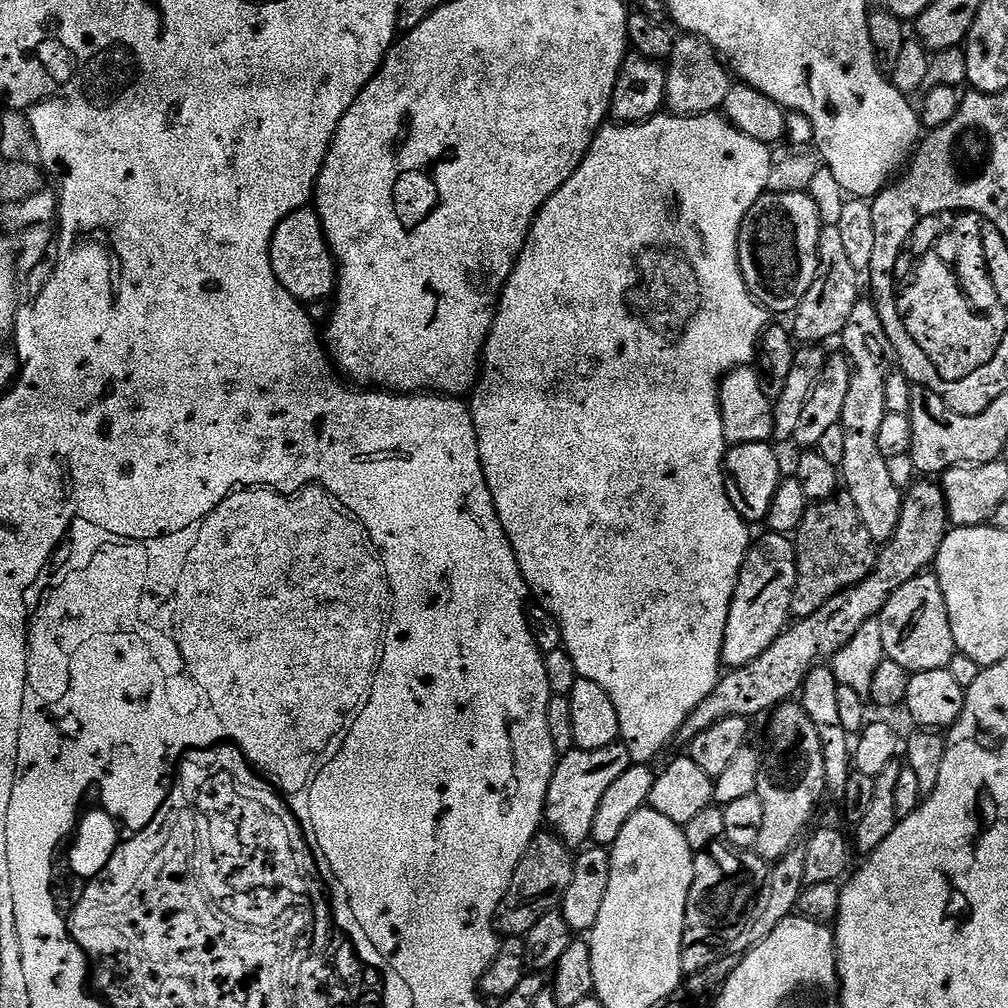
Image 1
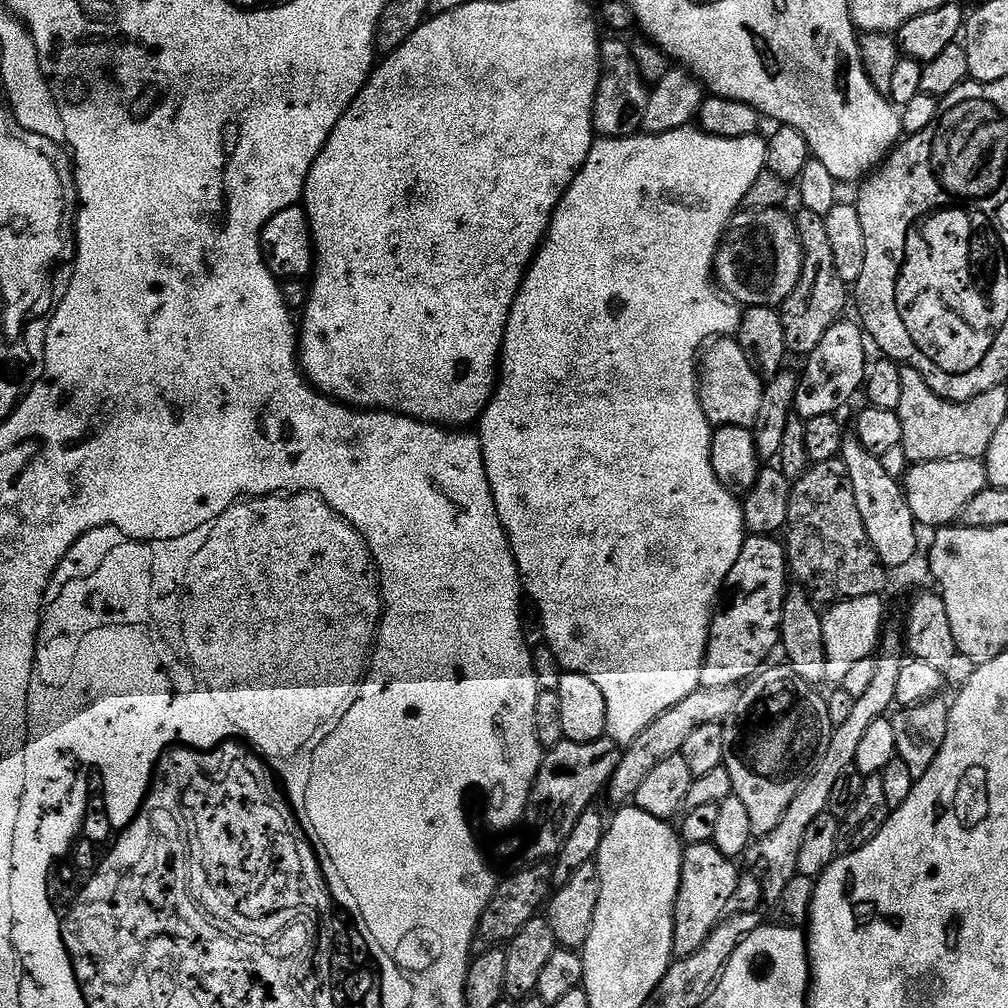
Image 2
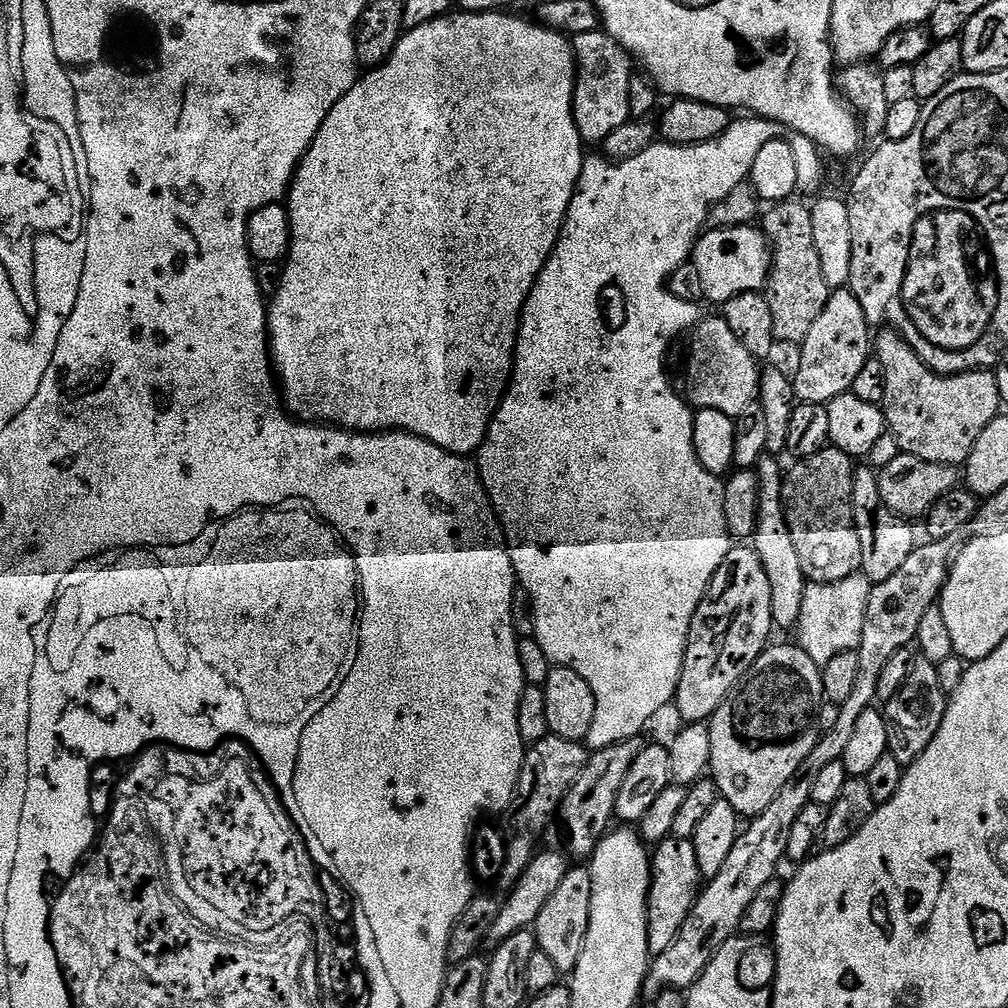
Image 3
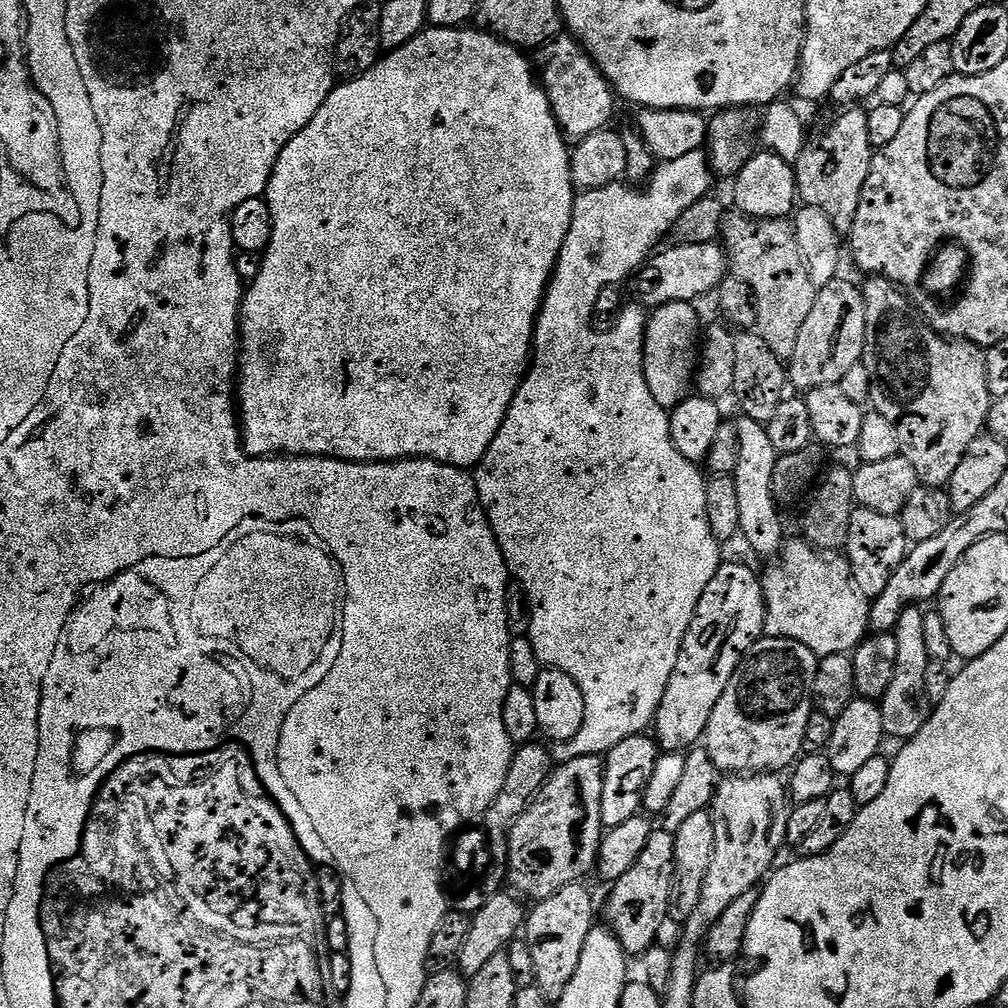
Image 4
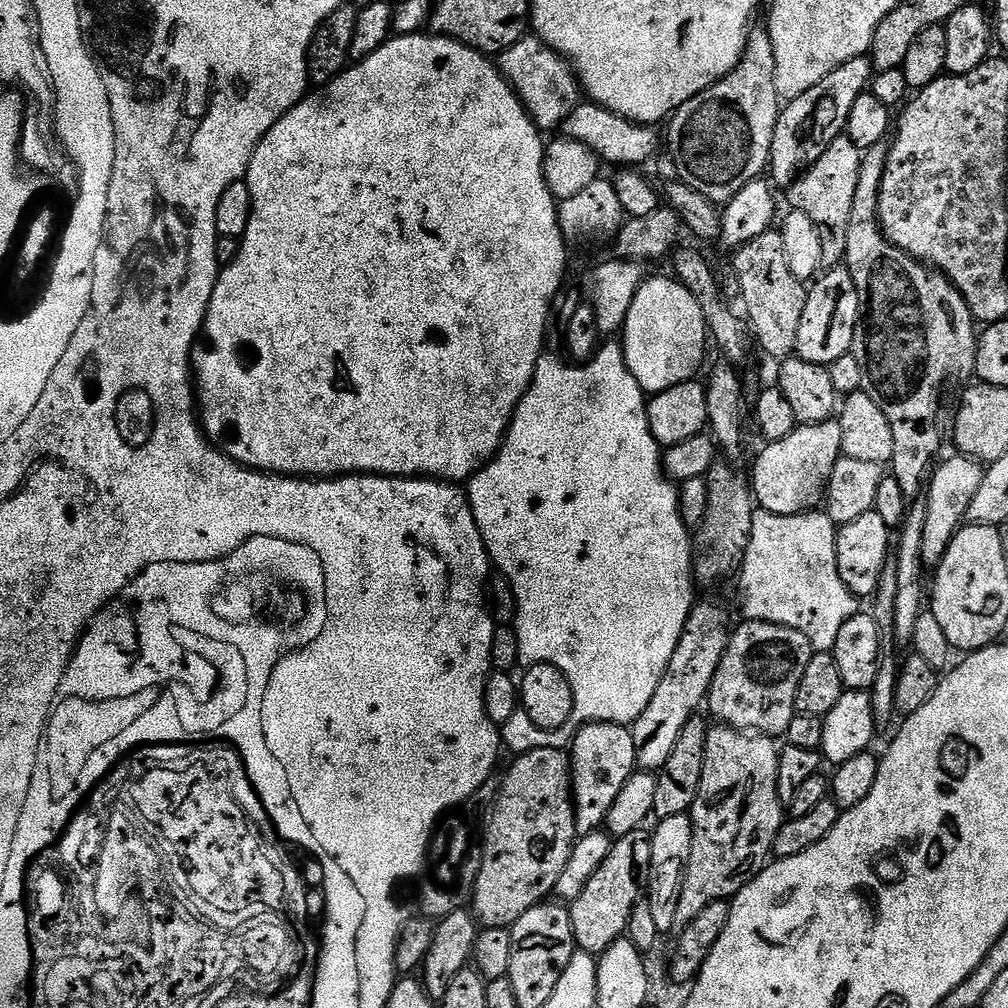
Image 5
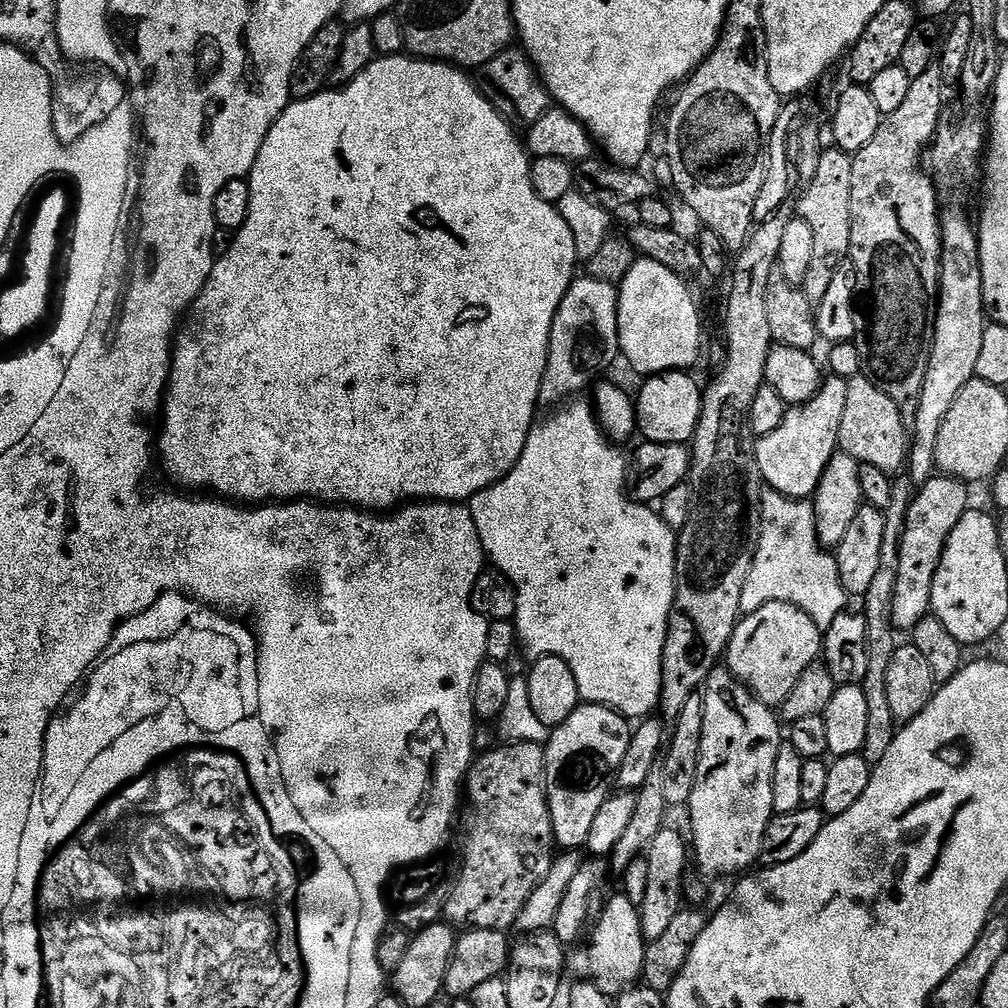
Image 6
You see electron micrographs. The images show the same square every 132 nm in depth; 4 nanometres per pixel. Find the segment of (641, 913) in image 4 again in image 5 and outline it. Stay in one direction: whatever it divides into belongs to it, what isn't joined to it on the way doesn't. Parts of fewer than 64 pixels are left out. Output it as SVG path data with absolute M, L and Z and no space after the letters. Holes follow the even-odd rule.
M647 831L631 832L613 843L606 862L594 874L578 899L571 901L576 947L584 954L603 954L614 942L625 939L632 915L642 900L641 875L652 860L652 838Z

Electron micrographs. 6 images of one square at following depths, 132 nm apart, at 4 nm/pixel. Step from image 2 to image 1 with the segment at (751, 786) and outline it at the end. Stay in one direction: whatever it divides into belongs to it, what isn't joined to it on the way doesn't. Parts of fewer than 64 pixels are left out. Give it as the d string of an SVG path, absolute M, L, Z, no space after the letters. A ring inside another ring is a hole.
M785 702L771 713L770 719L768 740L772 749L763 757L754 793L762 802L762 834L758 834L754 851L765 862L778 861L797 847L796 839L805 835L804 827L811 822L816 803L826 796L822 741L803 704Z

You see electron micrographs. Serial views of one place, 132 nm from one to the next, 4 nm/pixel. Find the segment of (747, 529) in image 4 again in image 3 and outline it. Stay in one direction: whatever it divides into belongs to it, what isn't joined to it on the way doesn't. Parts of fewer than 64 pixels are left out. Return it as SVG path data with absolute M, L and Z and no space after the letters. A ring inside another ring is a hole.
M765 454L756 463L755 473L760 483L758 494L758 522L756 532L750 541L756 549L758 558L762 558L762 570L766 570L766 578L770 582L770 610L772 623L777 629L795 629L800 623L802 600L810 581L802 574L802 562L794 547L790 535L790 526L786 526L786 514L782 506L782 486L784 485L785 469L780 468L780 460L775 455Z

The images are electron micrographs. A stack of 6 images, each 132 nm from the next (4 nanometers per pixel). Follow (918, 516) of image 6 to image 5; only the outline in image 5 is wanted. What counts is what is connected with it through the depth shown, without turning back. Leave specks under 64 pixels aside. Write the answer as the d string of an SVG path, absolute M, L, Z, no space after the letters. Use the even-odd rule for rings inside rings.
M952 454L949 460L943 460L935 465L926 484L928 513L926 531L922 534L922 562L928 570L939 566L950 542L967 521L970 502L974 502L974 494L978 494L978 486L982 486L986 471L985 465L971 456Z

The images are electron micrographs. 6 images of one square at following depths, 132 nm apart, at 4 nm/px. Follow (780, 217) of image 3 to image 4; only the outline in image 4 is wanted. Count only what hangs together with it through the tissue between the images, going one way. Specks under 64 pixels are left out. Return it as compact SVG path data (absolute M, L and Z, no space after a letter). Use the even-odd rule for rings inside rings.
M732 210L720 224L719 239L734 276L748 283L753 291L757 310L755 331L782 361L791 361L798 333L810 310L814 310L818 291L810 282L802 250L798 250L795 223L785 217L753 219Z

